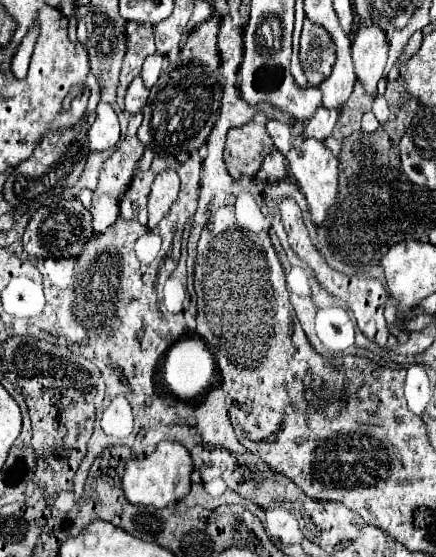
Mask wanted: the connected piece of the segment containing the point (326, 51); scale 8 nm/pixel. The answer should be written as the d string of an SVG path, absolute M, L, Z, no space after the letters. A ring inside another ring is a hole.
M304 20L300 40L300 66L308 78L308 86L318 86L326 80L334 68L336 54L334 42L328 32L308 20Z

